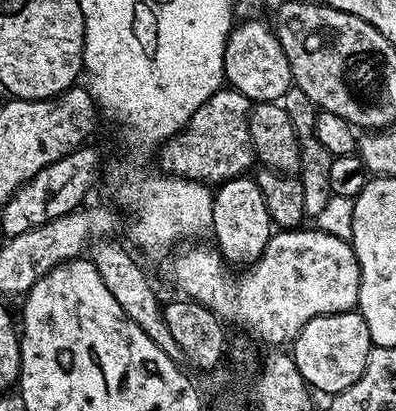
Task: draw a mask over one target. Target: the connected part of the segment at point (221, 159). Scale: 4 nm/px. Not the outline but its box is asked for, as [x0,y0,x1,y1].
[158,89,256,185]

